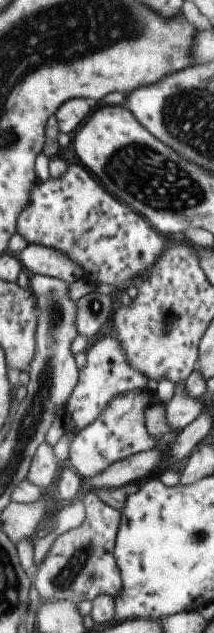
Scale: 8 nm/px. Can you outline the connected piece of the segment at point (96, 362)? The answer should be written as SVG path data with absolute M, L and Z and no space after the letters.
M107 334L107 336L103 336L103 338L99 338L93 342L91 347L85 352L84 366L79 370L75 386L63 406L64 433L55 445L52 446L53 455L57 463L63 464L67 458L70 443L67 440L67 436L69 434L76 435L87 424L93 422L101 414L101 410L115 396L146 386L148 386L147 378L141 372L135 372L133 368L129 368L127 360L125 360L125 354L123 354L123 348L119 346L119 342L117 342L115 336Z

